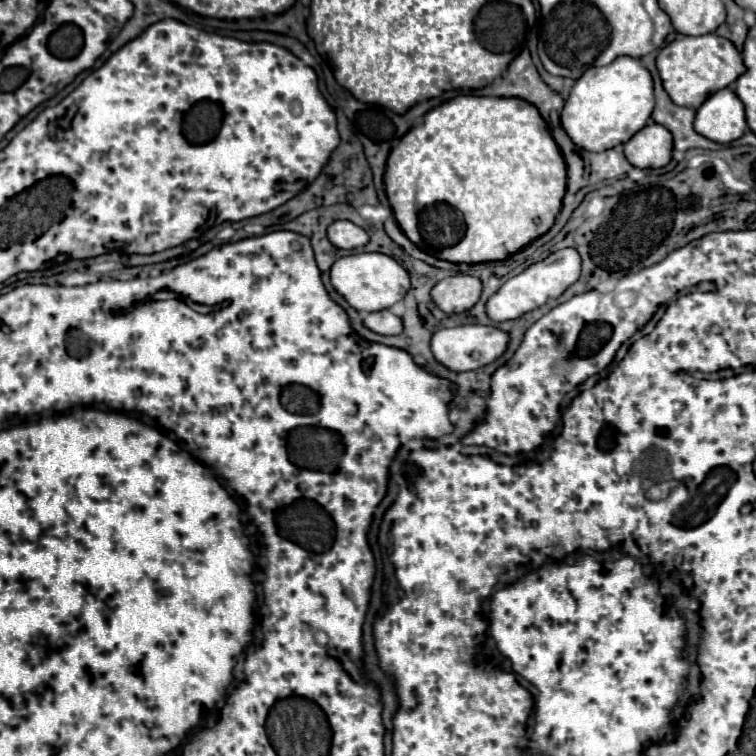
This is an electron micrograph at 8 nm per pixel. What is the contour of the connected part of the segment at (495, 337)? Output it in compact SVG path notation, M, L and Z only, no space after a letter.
M465 324L465 326L455 326L455 328L441 328L433 332L431 338L431 350L433 356L439 364L453 372L467 372L467 370L477 370L495 358L499 358L509 342L509 334L503 330L497 330L493 326L479 326L479 324Z

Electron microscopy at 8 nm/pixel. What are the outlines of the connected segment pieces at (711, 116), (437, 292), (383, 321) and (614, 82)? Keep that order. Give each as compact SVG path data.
M731 88L719 90L717 94L709 96L697 110L695 130L719 144L741 138L747 130L747 122L739 96Z
M449 276L437 282L431 290L433 302L447 314L465 312L477 304L481 296L481 280L475 276Z
M389 310L371 312L371 314L363 316L363 324L365 324L365 328L369 328L375 334L385 334L385 336L401 334L401 318L391 314Z
M619 56L605 68L591 66L575 82L565 108L561 112L561 124L569 138L589 152L603 152L625 144L635 132L639 132L655 106L653 80L649 70L631 56Z

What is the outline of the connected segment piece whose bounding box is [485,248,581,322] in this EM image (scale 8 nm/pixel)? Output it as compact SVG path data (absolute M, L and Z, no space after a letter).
M565 248L559 252L553 252L545 260L529 266L521 274L509 278L489 300L487 300L487 316L493 322L503 322L503 320L515 320L523 316L529 310L535 310L537 306L543 306L549 298L559 298L573 282L577 282L581 272L581 258L575 248Z

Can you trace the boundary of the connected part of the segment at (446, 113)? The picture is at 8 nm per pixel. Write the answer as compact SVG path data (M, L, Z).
M457 96L449 102L433 108L431 112L427 112L425 122L417 128L411 128L409 134L405 134L405 138L401 138L401 142L391 150L389 160L387 160L387 170L385 170L385 192L387 192L389 204L393 208L395 220L399 222L405 236L419 250L423 250L435 258L455 262L455 264L461 264L461 262L479 264L479 262L505 260L511 254L519 252L523 246L527 246L533 240L537 240L539 236L543 236L553 226L555 216L561 210L561 200L565 196L565 184L567 184L567 168L565 168L565 162L561 156L561 150L553 142L549 126L541 118L537 108L521 98L497 98L497 96Z

